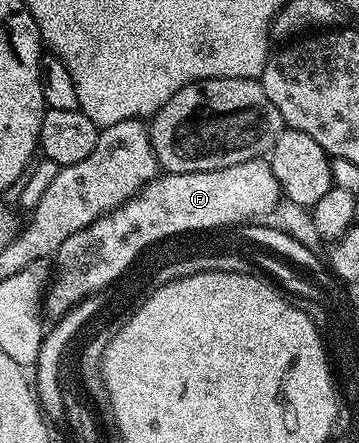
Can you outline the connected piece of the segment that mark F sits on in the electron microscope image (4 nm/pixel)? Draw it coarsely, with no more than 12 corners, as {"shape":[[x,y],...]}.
{"shape":[[271,161],[161,173],[62,240],[43,313],[60,319],[176,235],[260,220]]}

